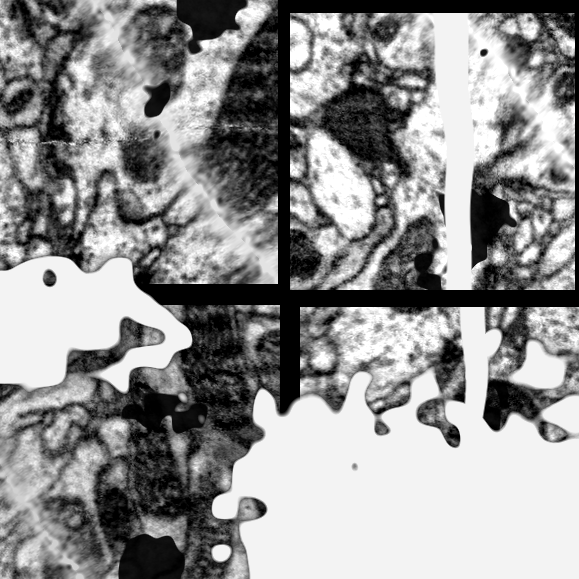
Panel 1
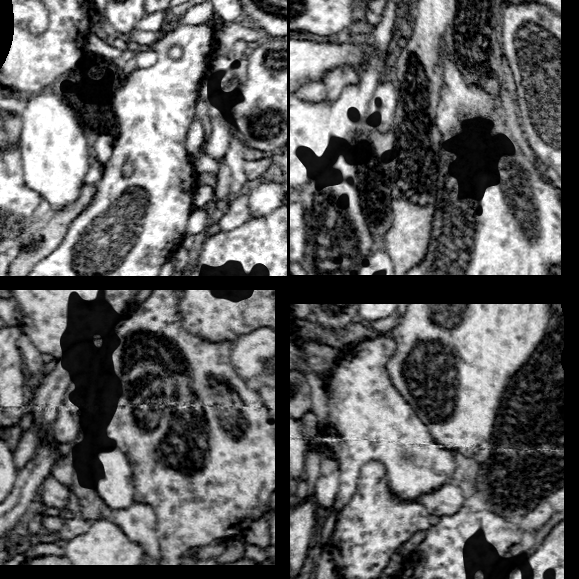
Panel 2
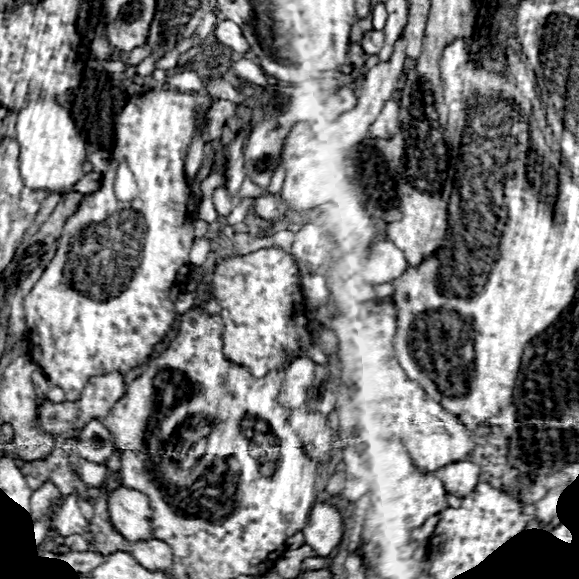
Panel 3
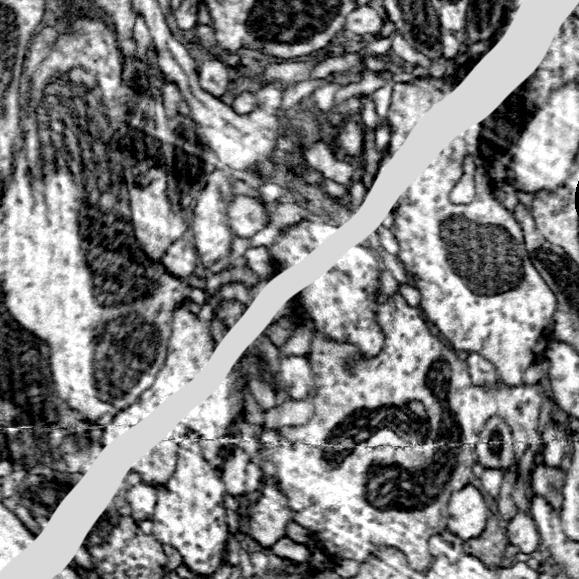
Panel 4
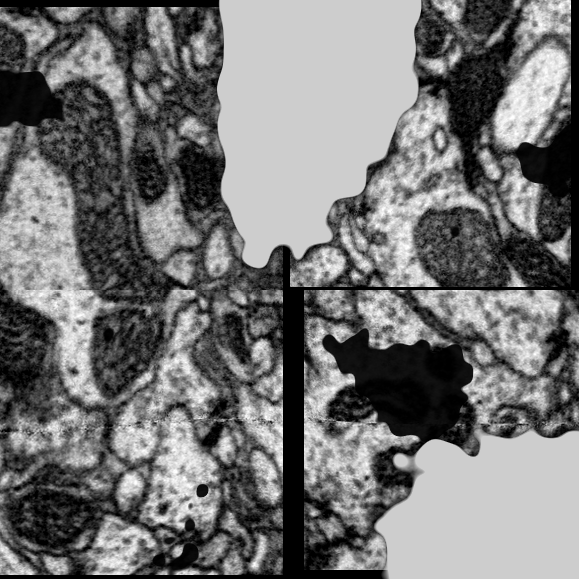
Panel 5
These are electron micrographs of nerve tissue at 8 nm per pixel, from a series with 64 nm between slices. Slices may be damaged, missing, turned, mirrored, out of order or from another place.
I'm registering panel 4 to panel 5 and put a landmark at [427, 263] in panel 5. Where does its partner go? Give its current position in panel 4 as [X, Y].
[458, 267]

